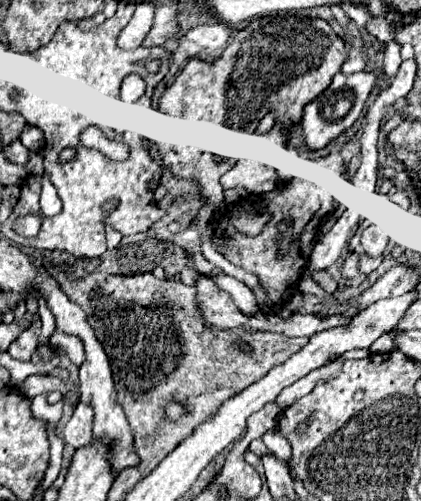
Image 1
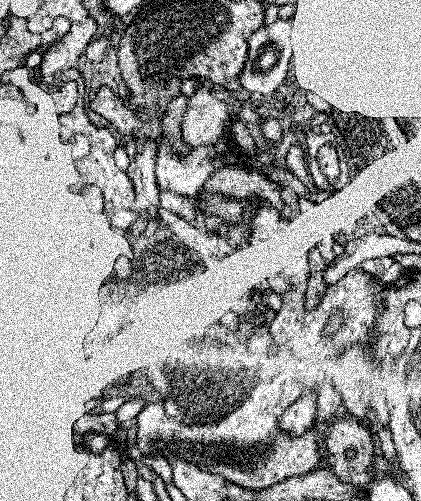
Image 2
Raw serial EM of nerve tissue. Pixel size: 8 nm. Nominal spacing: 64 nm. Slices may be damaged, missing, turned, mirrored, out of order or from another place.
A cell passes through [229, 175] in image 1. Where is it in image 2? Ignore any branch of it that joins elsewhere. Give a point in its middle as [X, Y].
[208, 124]

